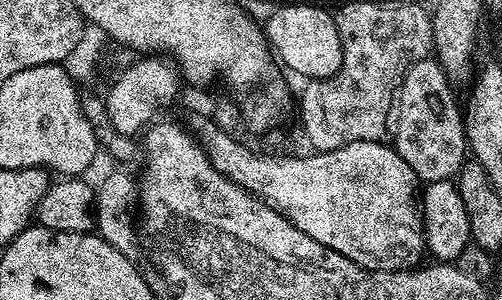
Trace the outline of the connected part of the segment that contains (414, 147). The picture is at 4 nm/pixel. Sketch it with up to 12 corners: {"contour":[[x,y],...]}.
{"contour":[[434,57],[404,73],[393,146],[416,180],[454,180],[469,155]]}

